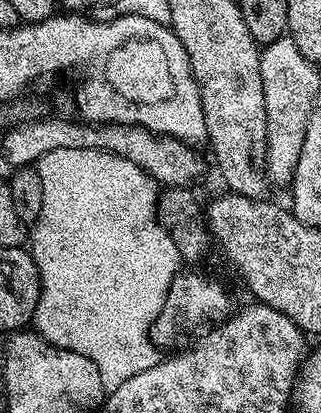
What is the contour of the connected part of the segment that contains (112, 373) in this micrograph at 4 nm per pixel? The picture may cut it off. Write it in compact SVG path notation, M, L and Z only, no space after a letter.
M64 148L59 151L50 151L38 159L35 168L43 183L43 207L39 211L39 219L32 226L31 252L39 267L39 279L41 280L41 294L31 322L32 328L43 339L47 339L47 343L51 343L55 347L63 347L75 351L79 355L87 355L87 359L91 359L99 367L99 379L103 379L103 387L107 391L112 391L115 387L119 387L119 383L127 383L127 379L131 379L131 375L139 375L139 371L147 371L147 367L155 367L155 363L159 360L159 349L153 344L151 330L157 321L157 316L161 314L161 309L165 306L165 301L169 298L169 289L173 286L173 281L183 269L183 258L179 247L175 247L175 239L171 239L171 235L167 235L167 231L157 219L159 184L147 171L141 170L127 158L101 149Z

